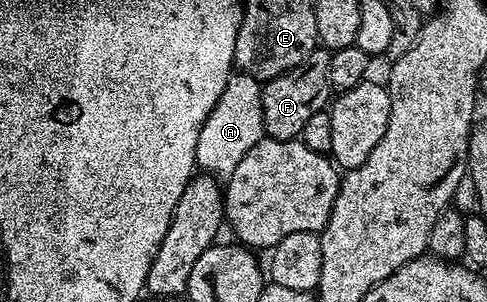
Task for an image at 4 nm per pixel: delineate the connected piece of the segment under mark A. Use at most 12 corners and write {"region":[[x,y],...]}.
{"region":[[230,75],[197,139],[197,168],[228,178],[265,136],[262,81]]}

